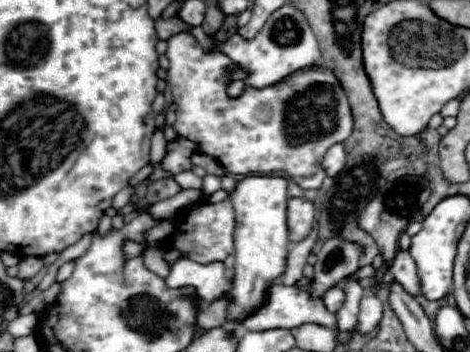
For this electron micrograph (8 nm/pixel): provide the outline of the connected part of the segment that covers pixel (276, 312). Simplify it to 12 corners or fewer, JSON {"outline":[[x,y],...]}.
{"outline":[[273,283],[267,301],[237,333],[293,329],[303,323],[335,327],[321,299],[295,285]]}

